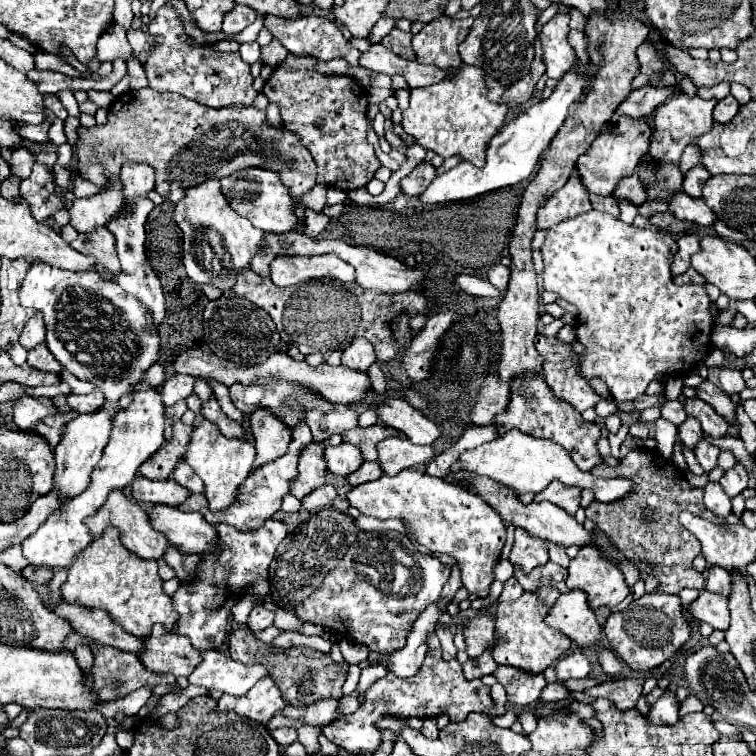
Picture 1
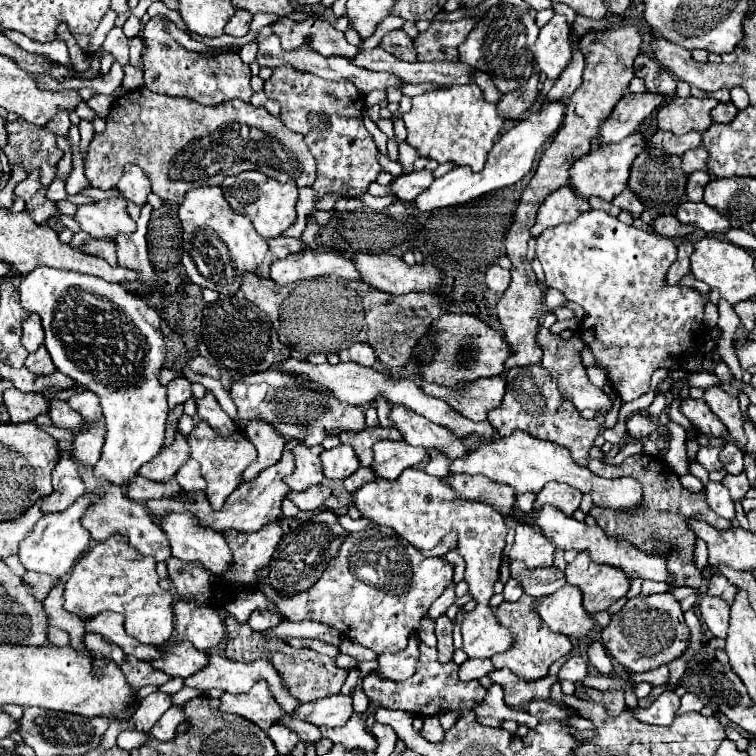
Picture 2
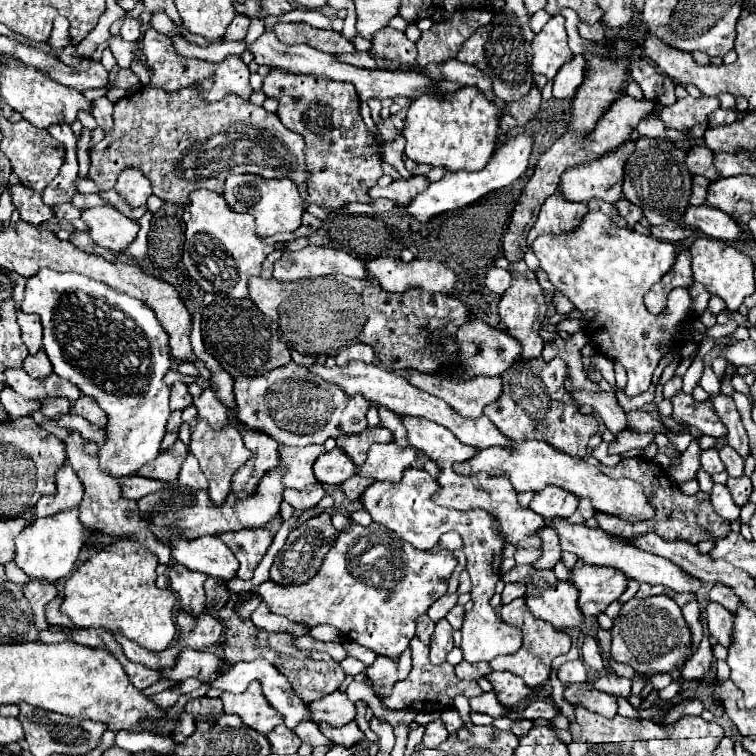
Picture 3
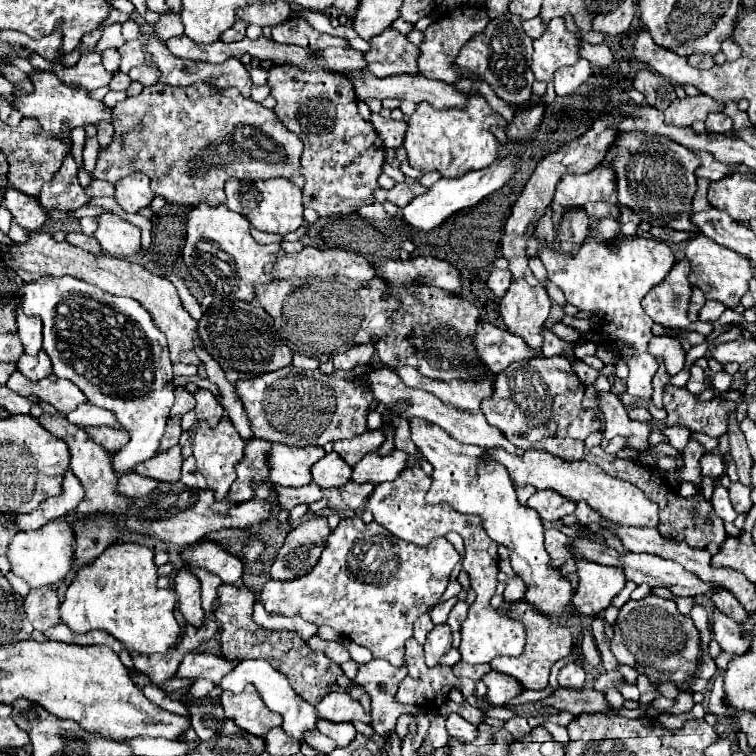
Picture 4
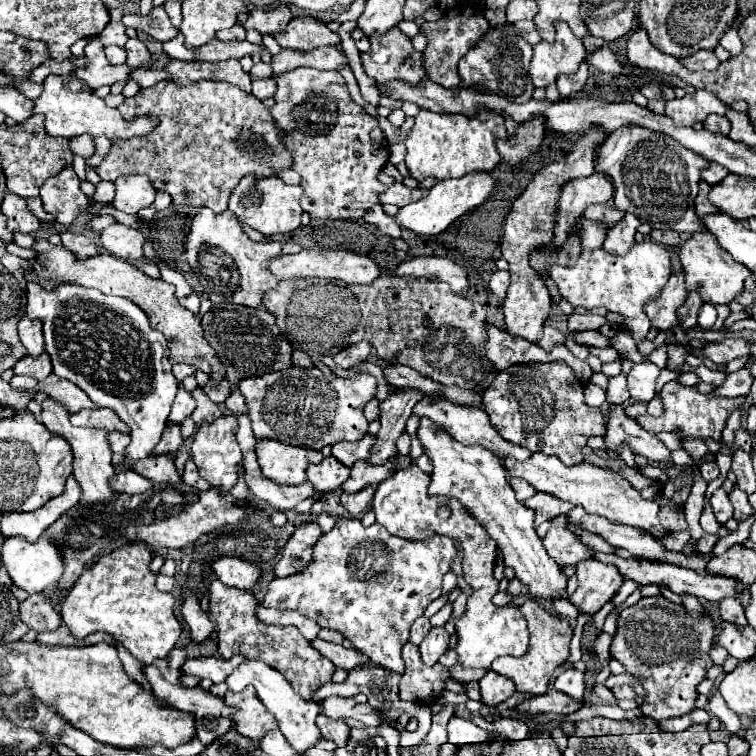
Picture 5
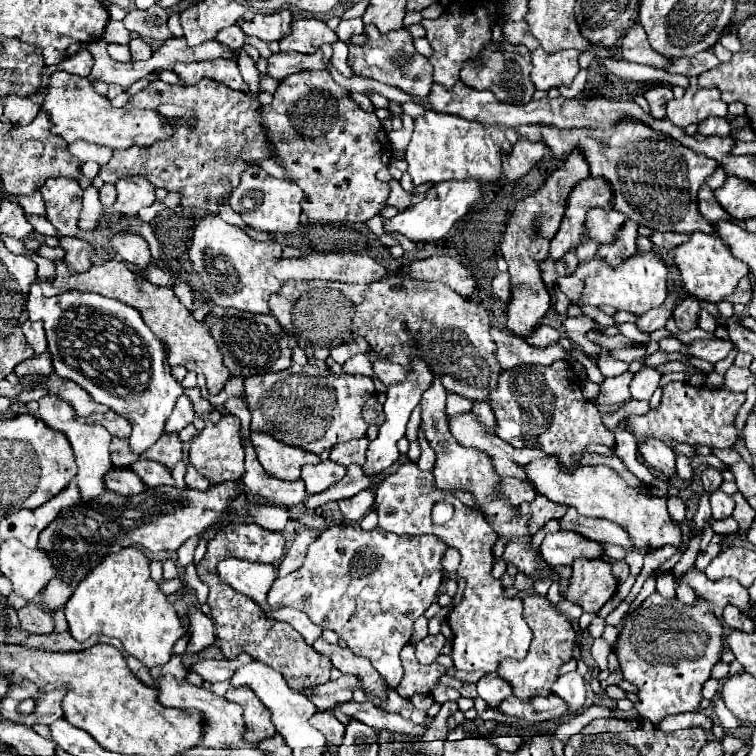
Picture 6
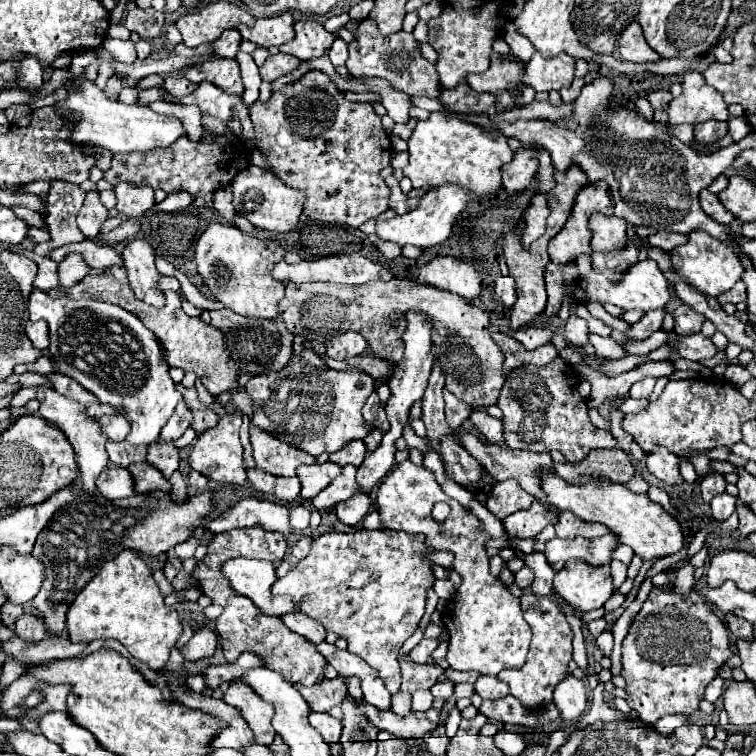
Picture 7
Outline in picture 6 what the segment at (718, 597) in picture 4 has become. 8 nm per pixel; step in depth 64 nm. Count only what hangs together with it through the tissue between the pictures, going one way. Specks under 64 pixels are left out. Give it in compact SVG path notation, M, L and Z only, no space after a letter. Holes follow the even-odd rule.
M726 604L726 606L728 608L722 610L722 618L724 618L726 626L744 630L744 632L754 632L754 622L748 620L748 616L742 616L742 612L738 612L738 608L734 608L734 604Z

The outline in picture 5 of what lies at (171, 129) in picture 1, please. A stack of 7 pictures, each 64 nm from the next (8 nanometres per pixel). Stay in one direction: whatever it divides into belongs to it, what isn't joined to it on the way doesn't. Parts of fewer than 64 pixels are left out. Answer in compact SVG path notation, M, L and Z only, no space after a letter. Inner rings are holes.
M198 80L186 88L176 86L174 82L158 82L156 86L142 88L134 98L126 98L118 106L120 114L126 120L134 120L134 116L154 116L158 124L150 136L130 138L130 140L114 140L108 156L96 168L102 180L116 180L122 174L146 174L156 190L164 190L172 196L174 206L208 206L214 212L224 212L228 206L228 196L232 188L244 176L266 178L276 174L278 170L288 170L294 164L290 150L282 144L282 132L270 118L268 108L254 98L252 94L242 92L238 86L214 80Z

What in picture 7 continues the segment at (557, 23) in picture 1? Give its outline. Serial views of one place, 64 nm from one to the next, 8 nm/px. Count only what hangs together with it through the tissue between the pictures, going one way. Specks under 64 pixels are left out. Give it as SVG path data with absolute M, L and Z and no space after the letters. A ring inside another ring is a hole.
M536 52L532 60L526 64L526 74L522 80L530 84L536 92L560 90L572 84L574 66L576 66L576 58L566 56L566 52L550 60L546 60L540 52Z

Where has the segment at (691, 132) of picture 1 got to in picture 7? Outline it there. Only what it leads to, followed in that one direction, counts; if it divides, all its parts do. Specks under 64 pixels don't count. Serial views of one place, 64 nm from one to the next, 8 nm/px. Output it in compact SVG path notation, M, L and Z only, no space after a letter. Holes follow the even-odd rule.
M688 72L682 78L682 96L668 108L670 124L698 124L706 120L728 120L728 106L716 88L710 88L700 72Z

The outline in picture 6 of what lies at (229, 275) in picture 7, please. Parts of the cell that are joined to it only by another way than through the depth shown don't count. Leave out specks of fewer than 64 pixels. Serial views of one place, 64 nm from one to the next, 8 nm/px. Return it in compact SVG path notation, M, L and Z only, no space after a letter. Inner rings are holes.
M208 214L196 224L188 248L190 262L202 278L202 288L208 292L208 300L218 306L230 306L254 314L268 314L270 294L280 292L282 284L270 274L270 268L280 254L282 246L278 242L252 240L244 230L224 222L216 214Z

